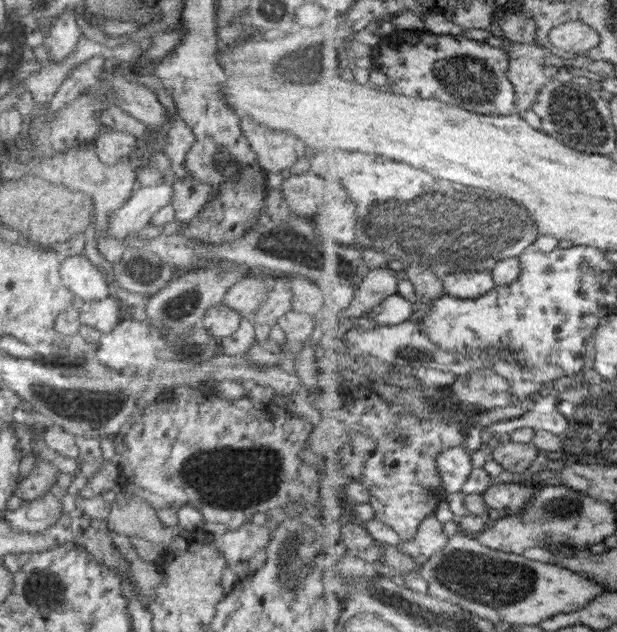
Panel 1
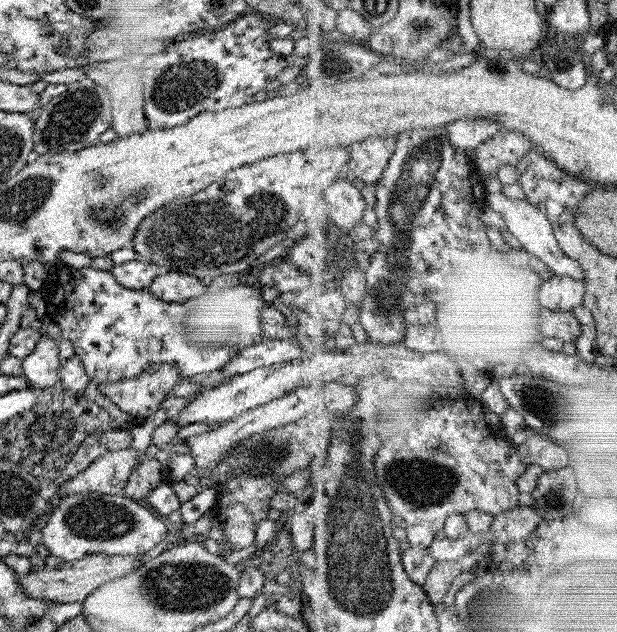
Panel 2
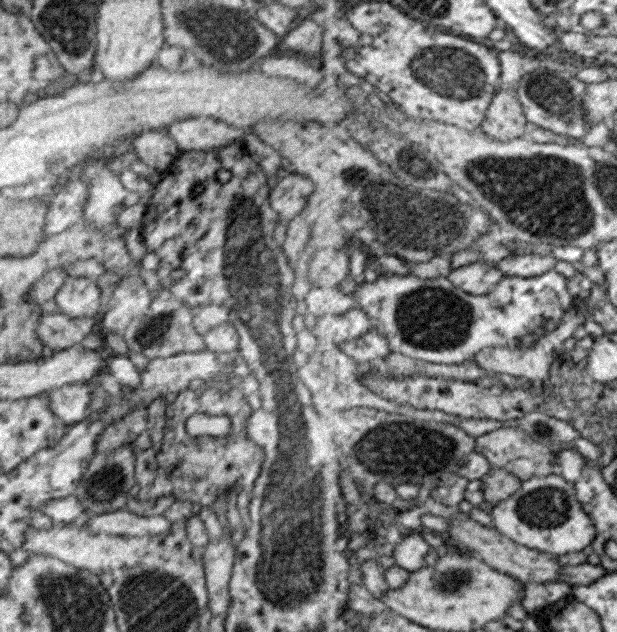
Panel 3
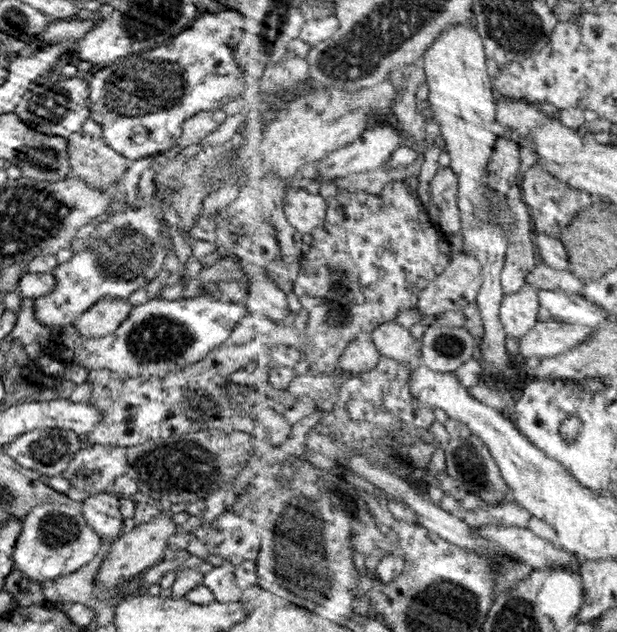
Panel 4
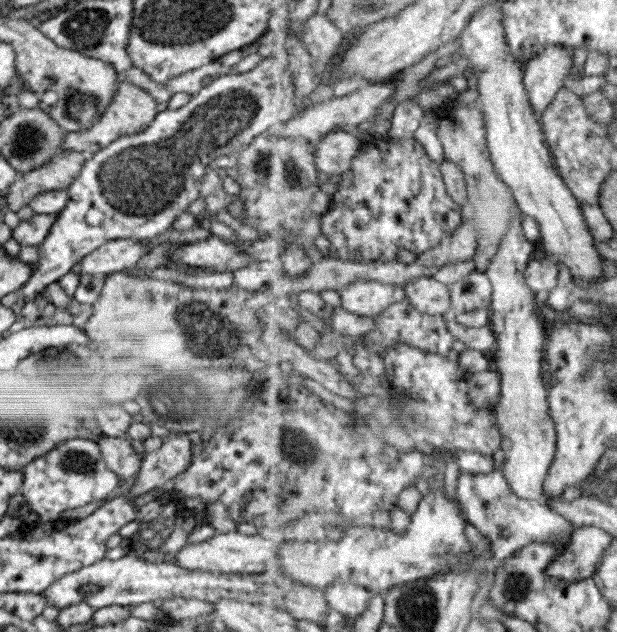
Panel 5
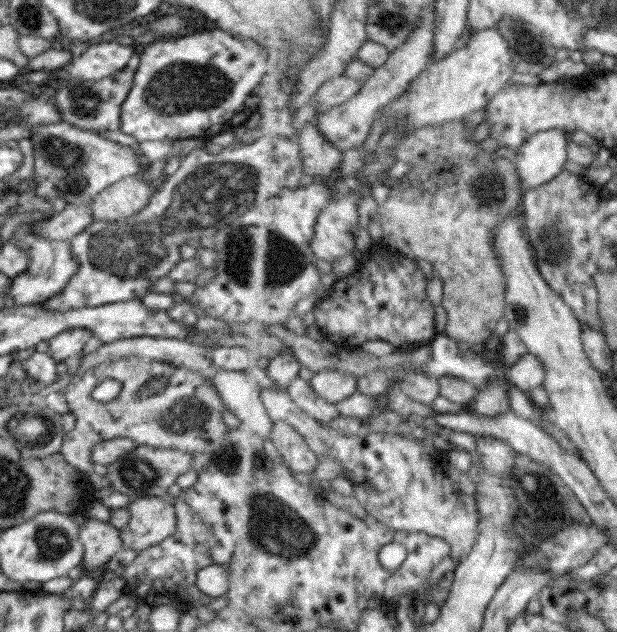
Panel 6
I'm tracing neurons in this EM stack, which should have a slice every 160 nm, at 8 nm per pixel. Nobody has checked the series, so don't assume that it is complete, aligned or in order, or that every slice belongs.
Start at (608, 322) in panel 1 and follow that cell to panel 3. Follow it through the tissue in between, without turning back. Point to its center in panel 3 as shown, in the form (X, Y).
(608, 362)

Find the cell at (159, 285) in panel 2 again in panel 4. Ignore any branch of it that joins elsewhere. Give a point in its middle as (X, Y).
(101, 318)

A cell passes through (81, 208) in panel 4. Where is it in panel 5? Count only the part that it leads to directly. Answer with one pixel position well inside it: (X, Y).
(29, 138)

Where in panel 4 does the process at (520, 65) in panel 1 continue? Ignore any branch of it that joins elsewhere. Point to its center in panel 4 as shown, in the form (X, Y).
(90, 159)

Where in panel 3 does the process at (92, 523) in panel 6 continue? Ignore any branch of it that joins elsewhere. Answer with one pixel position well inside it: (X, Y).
(499, 485)

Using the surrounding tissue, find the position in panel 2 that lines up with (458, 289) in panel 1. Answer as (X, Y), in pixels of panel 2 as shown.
(188, 297)

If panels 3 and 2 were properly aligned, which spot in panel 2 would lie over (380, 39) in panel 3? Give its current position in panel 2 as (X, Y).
(263, 46)

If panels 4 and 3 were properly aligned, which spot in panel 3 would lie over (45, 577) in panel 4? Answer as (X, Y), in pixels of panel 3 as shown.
(551, 554)

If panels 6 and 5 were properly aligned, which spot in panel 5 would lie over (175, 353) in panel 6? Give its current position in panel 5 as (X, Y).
(197, 279)

